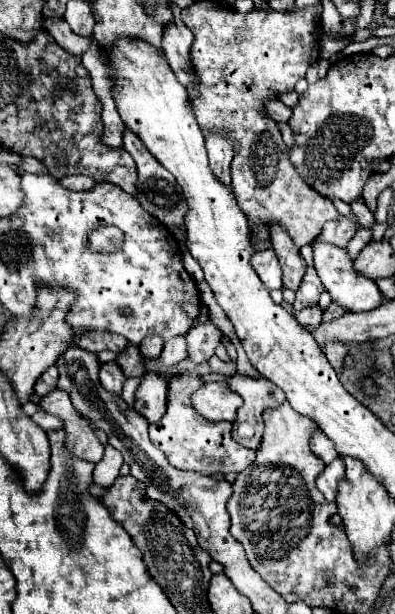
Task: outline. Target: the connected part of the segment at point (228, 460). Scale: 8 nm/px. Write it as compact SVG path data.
M181 373L169 379L169 395L167 395L167 413L157 423L149 425L151 441L157 443L169 457L171 465L177 469L199 471L203 475L215 473L241 473L255 461L255 451L239 445L231 437L229 421L207 421L191 407L191 393L201 387L197 373Z

